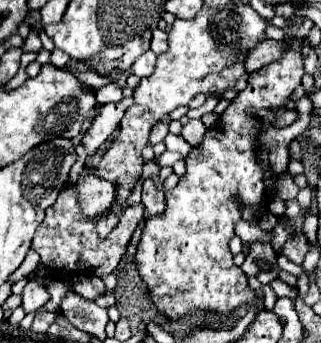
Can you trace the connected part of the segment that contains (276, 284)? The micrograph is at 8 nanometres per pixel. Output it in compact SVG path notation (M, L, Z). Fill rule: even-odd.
M275 278L269 286L271 286L271 290L275 292L275 296L277 296L277 298L281 298L281 296L287 296L287 298L291 298L291 300L295 300L295 298L297 298L297 288L293 288L293 286L285 284L285 282L283 282L283 280L279 280L279 278Z

